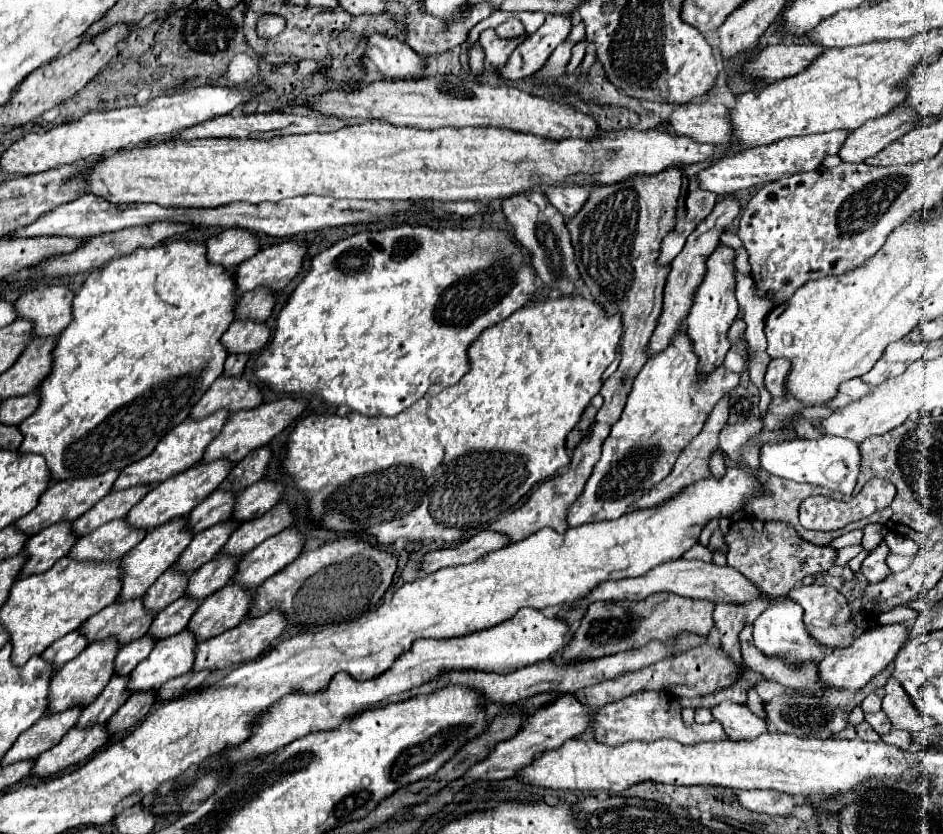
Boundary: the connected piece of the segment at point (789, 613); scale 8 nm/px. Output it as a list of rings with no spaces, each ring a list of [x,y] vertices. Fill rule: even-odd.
[[[790,599],[778,601],[770,605],[756,621],[754,621],[754,641],[756,647],[764,655],[778,655],[788,663],[804,663],[804,661],[814,661],[820,663],[824,659],[824,651],[820,645],[810,637],[802,623],[802,607]]]

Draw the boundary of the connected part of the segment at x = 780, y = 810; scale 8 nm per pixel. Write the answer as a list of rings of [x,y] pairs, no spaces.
[[[736,791],[736,797],[750,811],[780,817],[790,817],[794,807],[798,805],[794,795],[786,795],[780,791]]]

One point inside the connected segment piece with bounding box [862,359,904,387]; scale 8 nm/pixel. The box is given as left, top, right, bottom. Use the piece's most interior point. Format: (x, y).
(883, 370)

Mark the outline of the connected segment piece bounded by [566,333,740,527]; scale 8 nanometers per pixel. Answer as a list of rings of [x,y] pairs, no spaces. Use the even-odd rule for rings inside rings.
[[[678,333],[666,351],[648,359],[634,379],[622,417],[612,425],[602,447],[602,457],[594,465],[584,491],[568,507],[568,527],[622,517],[634,499],[640,499],[672,471],[680,451],[698,435],[698,431],[702,431],[714,405],[740,383],[740,375],[726,371],[724,367],[714,371],[714,375],[700,379],[696,365],[698,357],[694,355],[686,333]],[[626,463],[632,467],[626,467]]]

